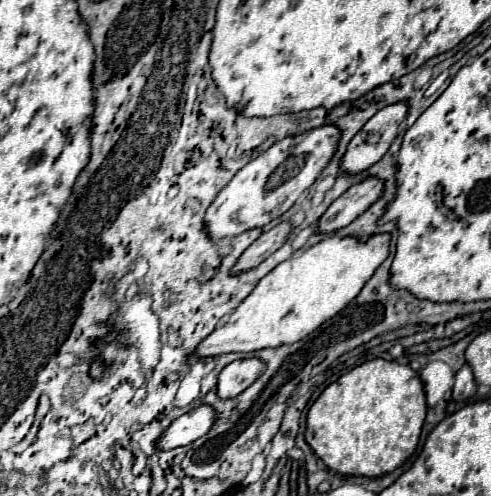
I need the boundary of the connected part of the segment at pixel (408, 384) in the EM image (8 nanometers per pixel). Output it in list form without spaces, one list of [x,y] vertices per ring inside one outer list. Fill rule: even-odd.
[[[376,358],[326,386],[308,410],[306,442],[330,470],[376,478],[400,468],[416,450],[424,418],[426,396],[418,372],[408,364]]]

